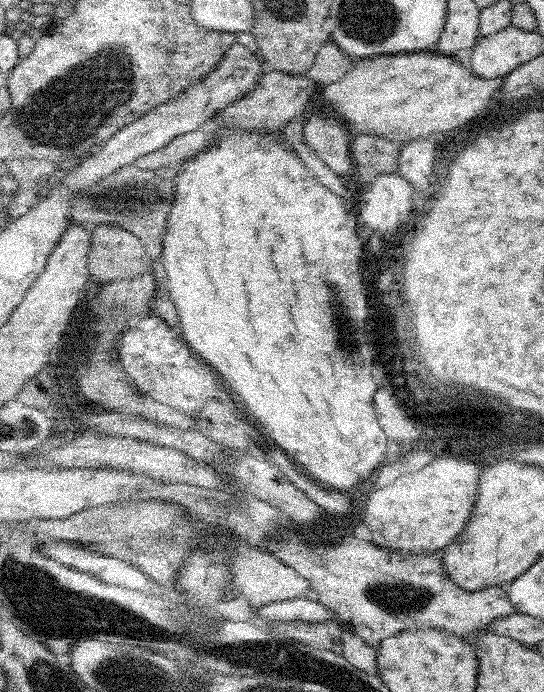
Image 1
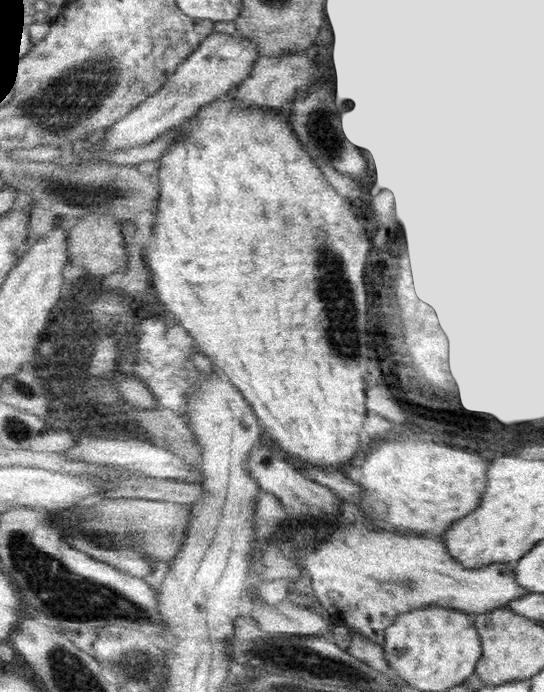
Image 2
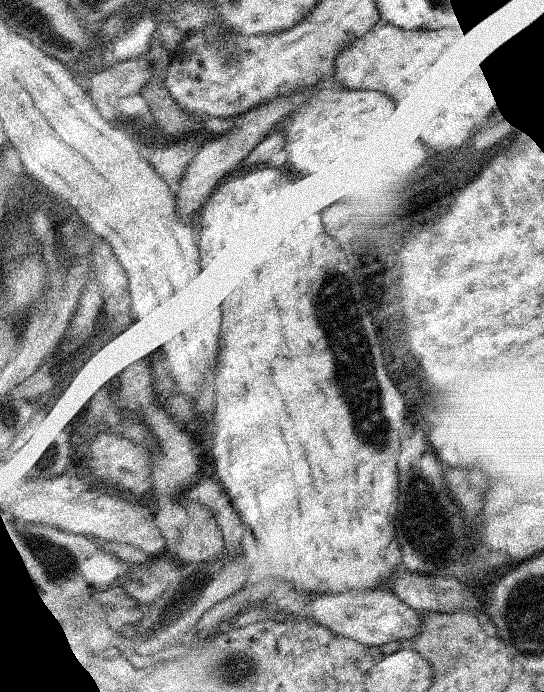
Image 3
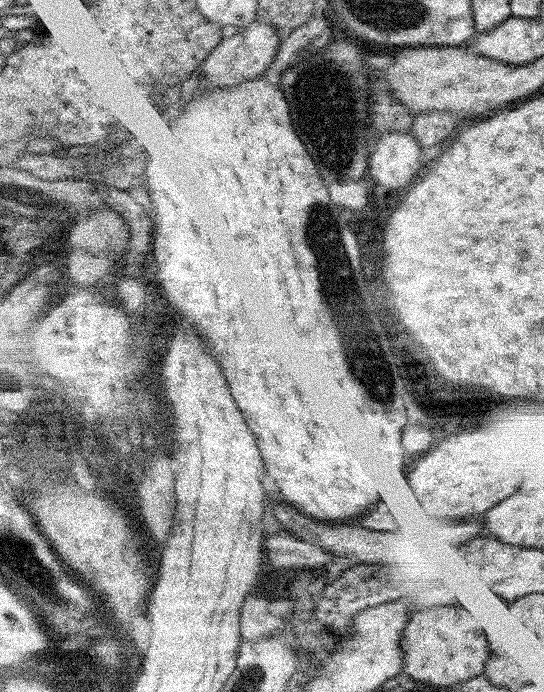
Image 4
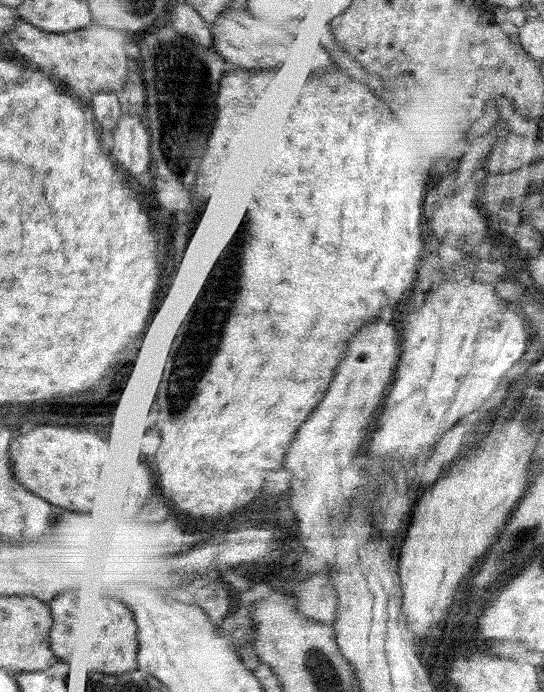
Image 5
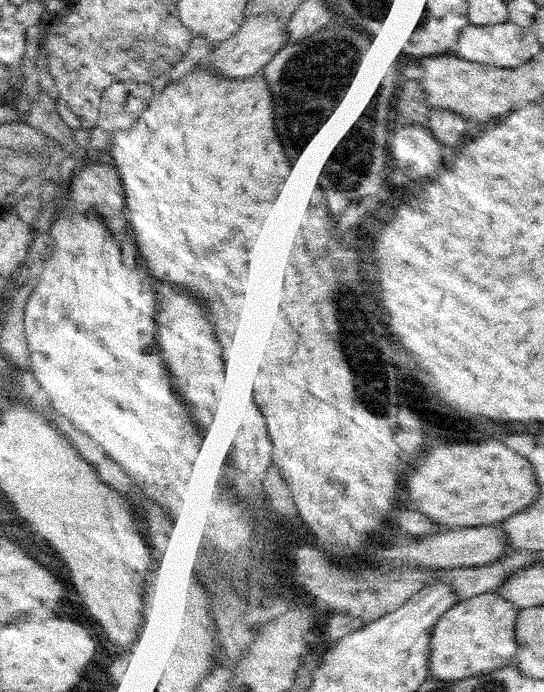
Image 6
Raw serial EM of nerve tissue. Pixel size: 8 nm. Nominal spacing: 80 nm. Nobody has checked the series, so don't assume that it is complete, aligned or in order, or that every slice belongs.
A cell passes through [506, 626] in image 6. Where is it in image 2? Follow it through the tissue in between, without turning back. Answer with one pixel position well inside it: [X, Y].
[435, 650]

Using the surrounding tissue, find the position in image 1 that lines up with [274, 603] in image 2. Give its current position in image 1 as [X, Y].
[271, 610]

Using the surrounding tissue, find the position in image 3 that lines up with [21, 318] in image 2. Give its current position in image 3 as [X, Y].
[95, 503]

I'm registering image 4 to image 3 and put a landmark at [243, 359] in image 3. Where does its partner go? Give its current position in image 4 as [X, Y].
[237, 362]

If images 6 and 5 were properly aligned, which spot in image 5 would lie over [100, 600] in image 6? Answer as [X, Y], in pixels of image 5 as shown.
[435, 617]

